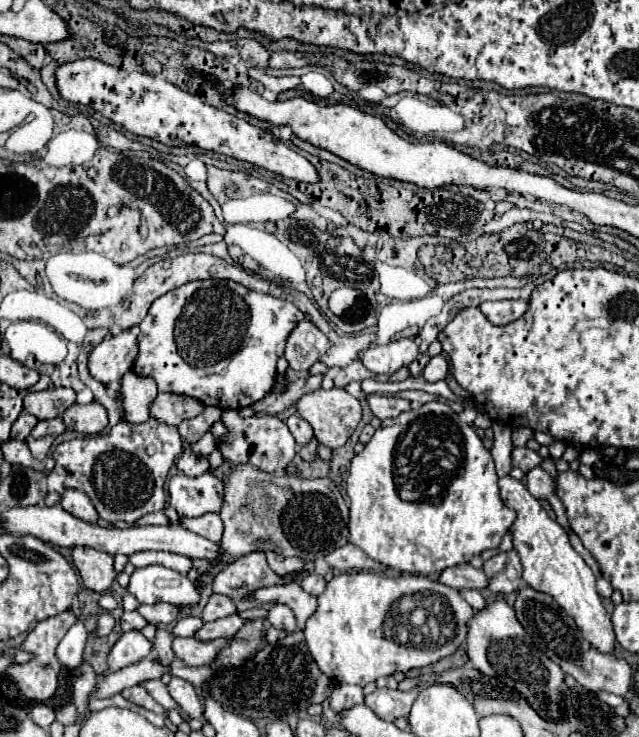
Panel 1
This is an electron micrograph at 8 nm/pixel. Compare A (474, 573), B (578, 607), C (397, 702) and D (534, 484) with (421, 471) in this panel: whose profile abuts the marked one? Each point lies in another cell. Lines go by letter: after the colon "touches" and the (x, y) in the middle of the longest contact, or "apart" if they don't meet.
A: touches (453, 566)
B: touches (505, 503)
C: apart
D: apart

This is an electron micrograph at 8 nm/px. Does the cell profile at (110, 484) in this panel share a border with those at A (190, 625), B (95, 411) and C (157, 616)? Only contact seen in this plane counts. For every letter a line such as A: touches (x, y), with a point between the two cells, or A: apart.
A: apart
B: touches (92, 434)
C: apart

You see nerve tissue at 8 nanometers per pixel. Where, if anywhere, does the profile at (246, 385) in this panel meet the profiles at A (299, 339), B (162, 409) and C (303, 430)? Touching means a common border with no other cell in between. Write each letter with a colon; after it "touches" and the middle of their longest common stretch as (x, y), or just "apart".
A: touches (289, 334)
B: touches (184, 395)
C: apart

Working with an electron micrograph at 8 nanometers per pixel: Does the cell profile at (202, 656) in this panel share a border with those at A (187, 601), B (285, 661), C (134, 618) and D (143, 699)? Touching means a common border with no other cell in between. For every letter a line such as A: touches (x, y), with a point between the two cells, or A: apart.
A: apart
B: touches (191, 666)
C: apart
D: apart

